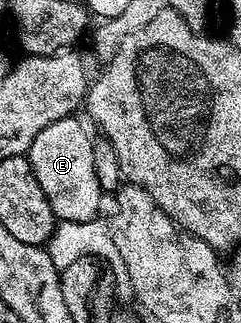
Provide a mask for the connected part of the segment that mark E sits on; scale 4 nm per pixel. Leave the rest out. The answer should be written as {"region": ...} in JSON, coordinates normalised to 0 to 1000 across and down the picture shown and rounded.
{"region":[[[295,356],[203,384],[124,449],[124,471],[108,483],[245,687],[361,687],[411,663],[432,588],[394,529],[386,440],[336,381]]]}

